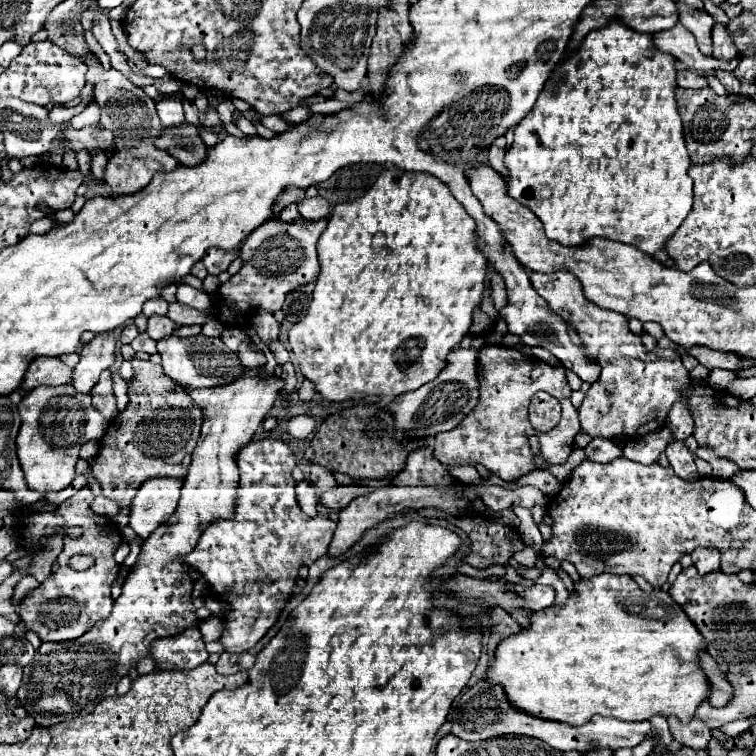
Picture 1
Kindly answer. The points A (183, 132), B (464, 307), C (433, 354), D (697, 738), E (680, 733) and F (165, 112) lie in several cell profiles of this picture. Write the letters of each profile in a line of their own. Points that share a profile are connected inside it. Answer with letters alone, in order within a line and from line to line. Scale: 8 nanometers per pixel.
A
B C
D E
F

